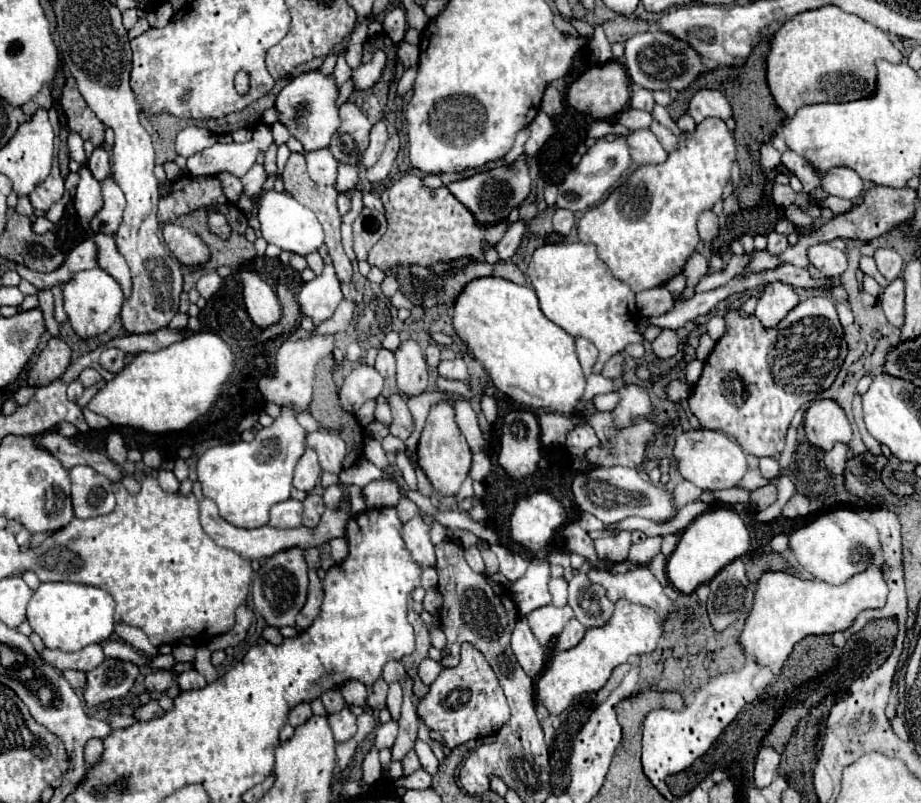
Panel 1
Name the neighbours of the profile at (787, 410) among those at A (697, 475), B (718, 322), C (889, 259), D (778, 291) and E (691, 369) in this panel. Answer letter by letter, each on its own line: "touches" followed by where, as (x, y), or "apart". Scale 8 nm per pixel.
A: touches (728, 436)
B: touches (725, 326)
C: apart
D: touches (775, 324)
E: touches (700, 374)

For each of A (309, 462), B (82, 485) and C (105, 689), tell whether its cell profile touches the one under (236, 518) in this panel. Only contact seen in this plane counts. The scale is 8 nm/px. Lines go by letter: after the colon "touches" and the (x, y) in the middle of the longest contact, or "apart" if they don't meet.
A: touches (295, 466)
B: apart
C: apart

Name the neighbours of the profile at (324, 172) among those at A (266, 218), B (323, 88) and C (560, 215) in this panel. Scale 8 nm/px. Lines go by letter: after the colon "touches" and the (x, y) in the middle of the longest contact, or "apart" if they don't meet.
A: apart
B: touches (316, 149)
C: apart

